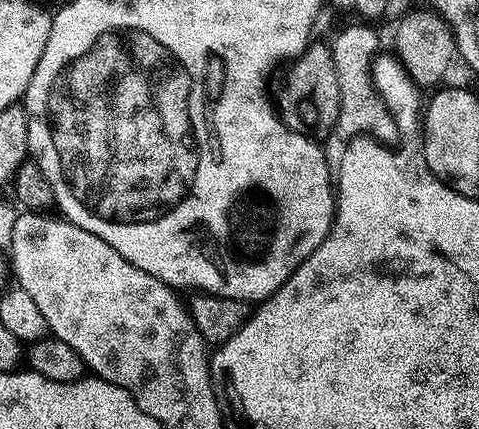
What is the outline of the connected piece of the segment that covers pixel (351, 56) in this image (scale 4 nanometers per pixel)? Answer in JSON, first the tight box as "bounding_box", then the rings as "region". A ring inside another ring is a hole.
{"bounding_box":[330,25,398,144],"region":[[[371,25],[348,26],[336,39],[330,42],[334,56],[334,72],[338,72],[338,100],[340,115],[334,127],[344,140],[361,136],[375,138],[381,144],[392,144],[397,141],[398,129],[390,112],[384,107],[372,83],[372,62],[381,49],[380,38],[371,30]],[[380,46],[380,47],[379,47]]]}

